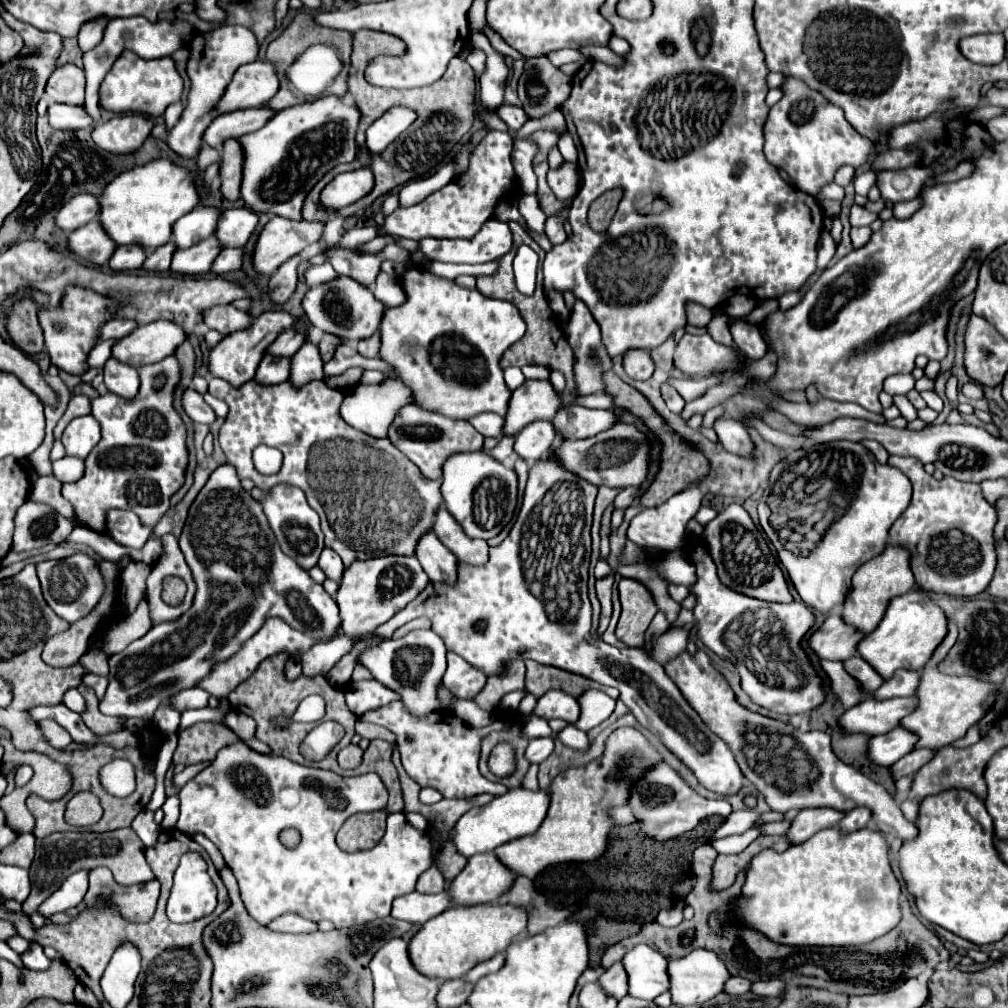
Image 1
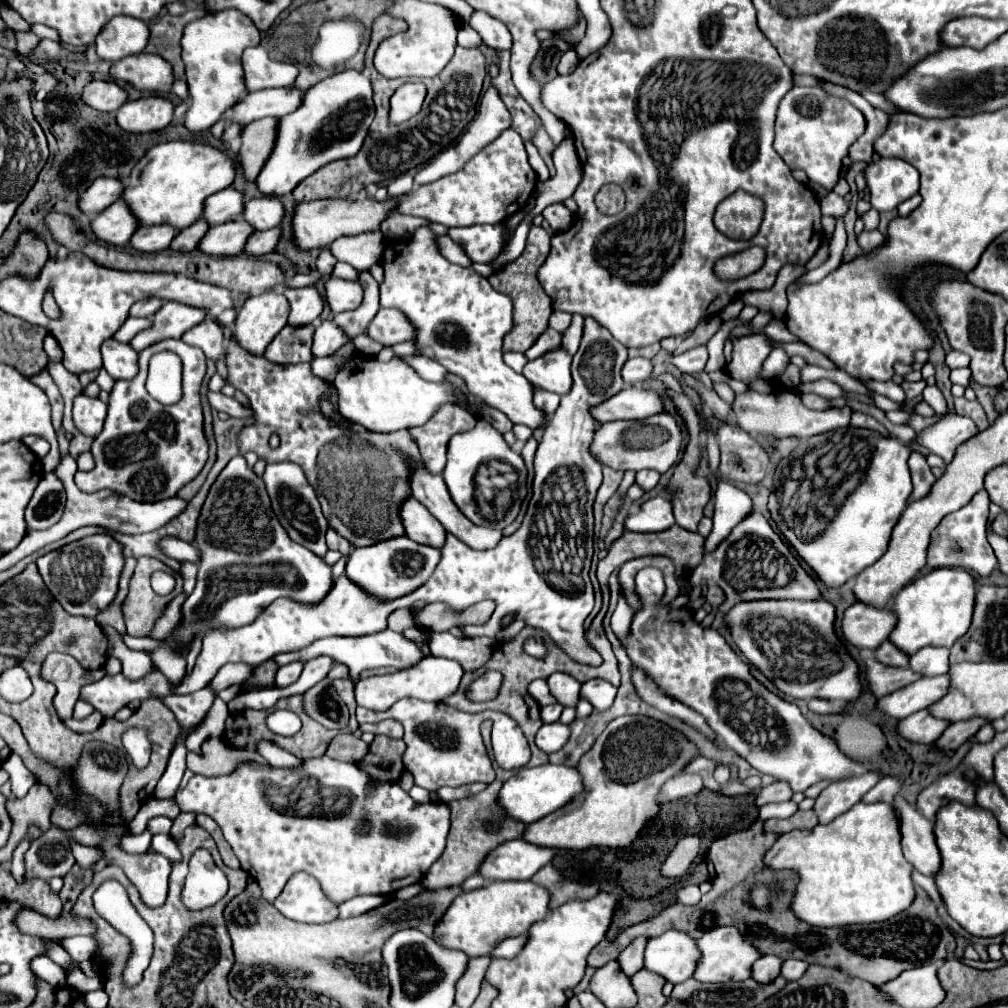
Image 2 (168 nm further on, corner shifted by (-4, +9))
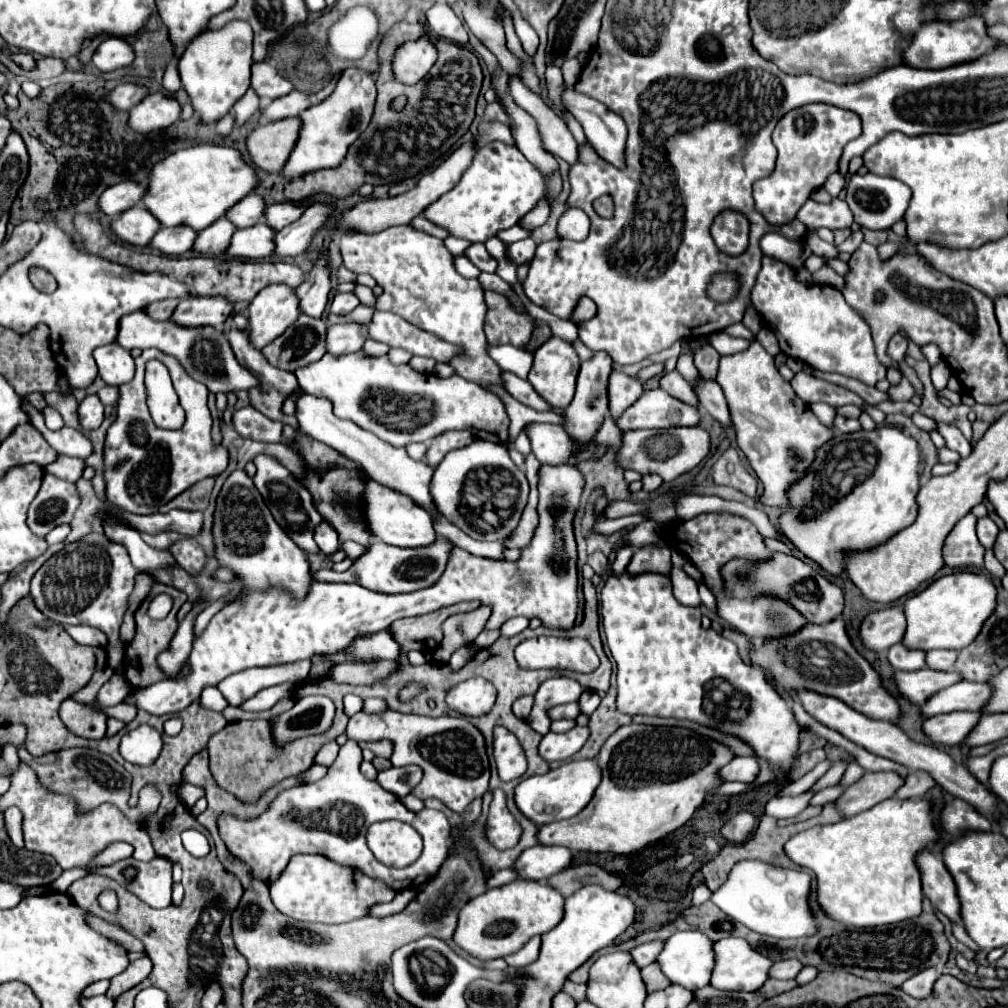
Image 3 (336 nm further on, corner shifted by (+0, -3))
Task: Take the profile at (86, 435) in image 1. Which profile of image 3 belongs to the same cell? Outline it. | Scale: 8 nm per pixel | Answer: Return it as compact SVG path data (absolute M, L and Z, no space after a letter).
M95 394L87 396L79 404L77 414L79 414L79 424L81 424L83 430L95 430L103 422L103 404L99 402L99 398Z

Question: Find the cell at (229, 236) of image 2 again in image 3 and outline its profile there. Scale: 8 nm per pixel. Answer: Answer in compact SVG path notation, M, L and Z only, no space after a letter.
M257 222L251 228L237 230L225 254L233 258L249 258L249 260L267 258L273 248L273 236L275 236L275 230L267 228L267 224L263 222Z

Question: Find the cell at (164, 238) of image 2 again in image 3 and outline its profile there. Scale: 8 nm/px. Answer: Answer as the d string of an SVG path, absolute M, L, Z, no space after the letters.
M175 226L175 228L161 228L155 238L151 240L149 248L159 252L159 254L167 254L167 256L181 256L185 252L191 250L191 244L195 242L197 234L195 230L187 228L187 226Z

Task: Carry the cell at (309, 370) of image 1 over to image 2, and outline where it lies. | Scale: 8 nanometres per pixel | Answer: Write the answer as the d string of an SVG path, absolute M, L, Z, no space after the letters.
M325 320L315 330L313 354L315 356L331 356L339 348L343 348L347 342L349 342L347 334L333 320Z

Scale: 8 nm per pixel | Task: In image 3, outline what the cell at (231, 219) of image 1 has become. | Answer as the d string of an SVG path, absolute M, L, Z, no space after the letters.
M283 202L283 204L273 204L273 206L267 206L265 212L263 212L263 218L265 218L265 224L273 230L281 230L285 228L287 224L295 222L299 216L303 214L303 208L297 206L297 204L291 204L291 202Z

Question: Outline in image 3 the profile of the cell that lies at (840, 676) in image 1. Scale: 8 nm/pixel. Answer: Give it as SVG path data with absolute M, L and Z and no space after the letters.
M921 668L919 672L897 672L893 674L899 694L911 704L923 704L931 694L961 680L957 672L935 672Z

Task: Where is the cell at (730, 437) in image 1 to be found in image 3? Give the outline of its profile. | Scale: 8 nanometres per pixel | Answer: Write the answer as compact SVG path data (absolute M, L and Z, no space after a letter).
M677 370L663 374L661 388L665 388L667 394L671 394L673 398L677 398L677 400L681 400L689 406L695 406L695 408L699 406L699 400L697 400L697 394L695 394L693 386Z

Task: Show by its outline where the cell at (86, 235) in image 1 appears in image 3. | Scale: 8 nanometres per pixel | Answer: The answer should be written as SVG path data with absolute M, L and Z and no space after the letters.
M141 204L125 210L121 218L111 222L111 232L137 248L145 248L159 228L159 222Z

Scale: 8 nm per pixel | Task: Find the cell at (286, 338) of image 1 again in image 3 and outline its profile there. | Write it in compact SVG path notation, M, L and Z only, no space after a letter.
M319 258L311 270L311 278L301 286L293 288L293 294L297 296L297 302L303 314L321 318L327 304L329 290L331 290L331 278L327 272L327 260Z

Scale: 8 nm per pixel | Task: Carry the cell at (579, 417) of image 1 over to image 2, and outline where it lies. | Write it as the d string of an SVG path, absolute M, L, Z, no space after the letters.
M643 386L623 388L613 398L591 408L591 414L601 424L611 420L641 420L659 412L663 412L661 396L655 390L647 390Z

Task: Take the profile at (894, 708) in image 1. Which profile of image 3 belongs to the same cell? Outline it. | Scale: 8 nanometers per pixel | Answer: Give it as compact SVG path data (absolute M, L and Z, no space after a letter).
M961 680L951 688L943 688L943 692L935 692L921 704L919 712L923 718L931 718L935 714L947 714L955 710L981 710L981 706L989 698L989 684L975 684Z

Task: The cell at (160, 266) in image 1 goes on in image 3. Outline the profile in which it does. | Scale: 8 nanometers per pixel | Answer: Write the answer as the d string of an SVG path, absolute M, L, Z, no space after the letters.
M219 218L215 224L199 232L191 252L193 254L203 254L203 256L221 256L231 242L231 236L235 232L235 226L229 224L227 218Z

